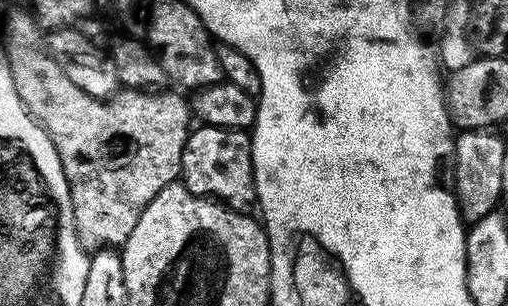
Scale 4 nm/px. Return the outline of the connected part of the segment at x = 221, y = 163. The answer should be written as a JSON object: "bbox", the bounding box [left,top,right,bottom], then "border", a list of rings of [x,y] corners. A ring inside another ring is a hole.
{"bbox":[181,124,256,212],"border":[[[212,124],[196,127],[185,142],[181,183],[198,196],[210,196],[228,208],[247,212],[256,203],[251,138],[238,128],[218,128]]]}

